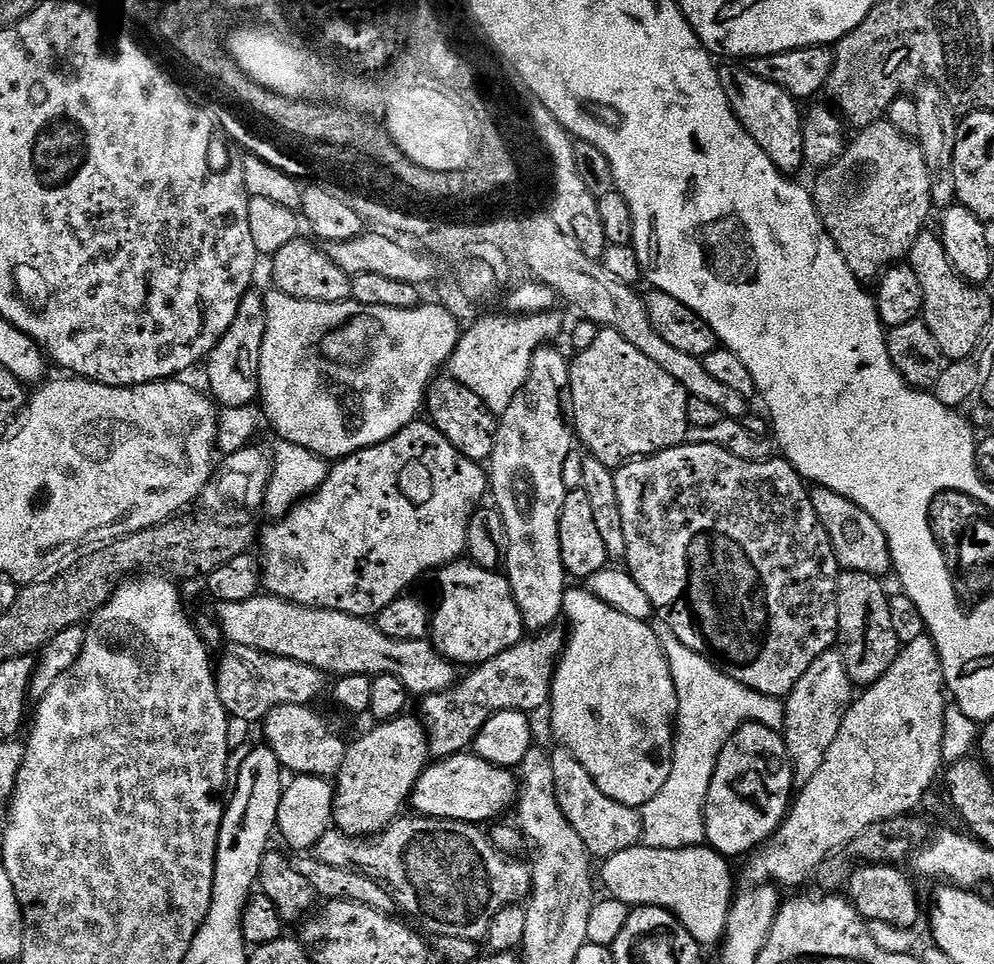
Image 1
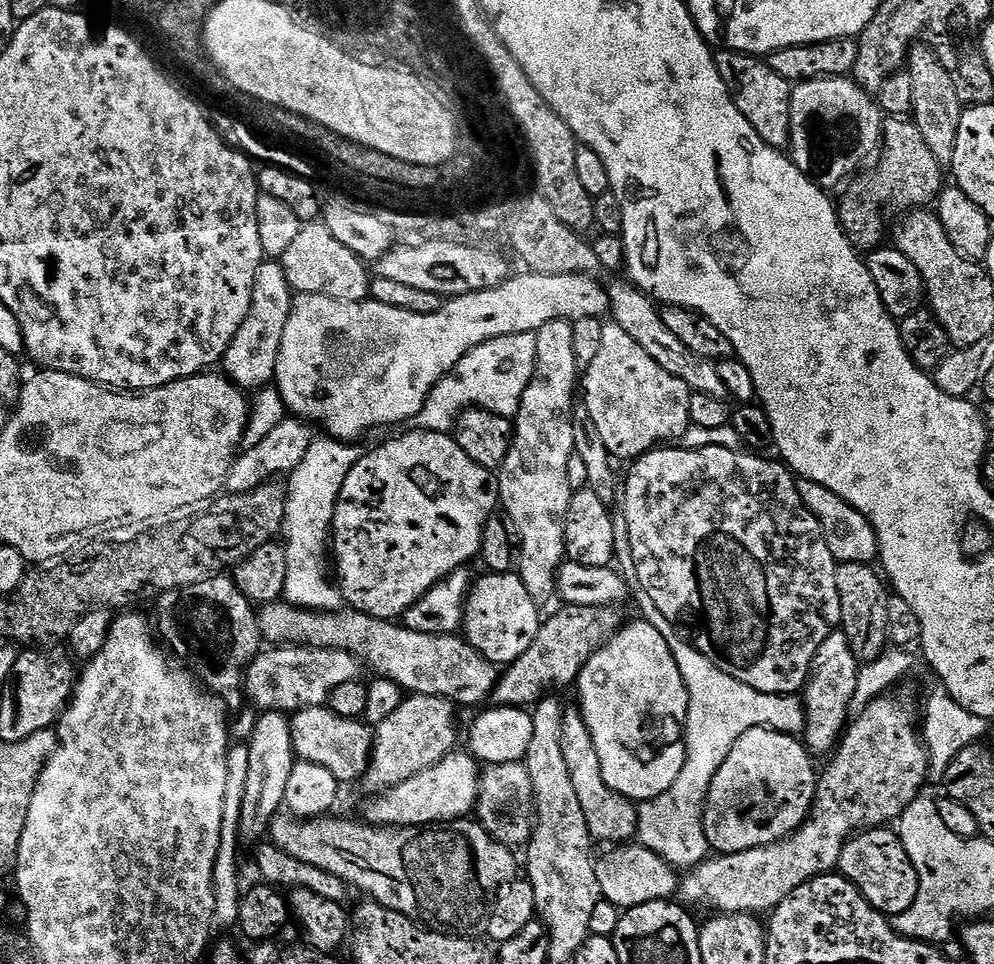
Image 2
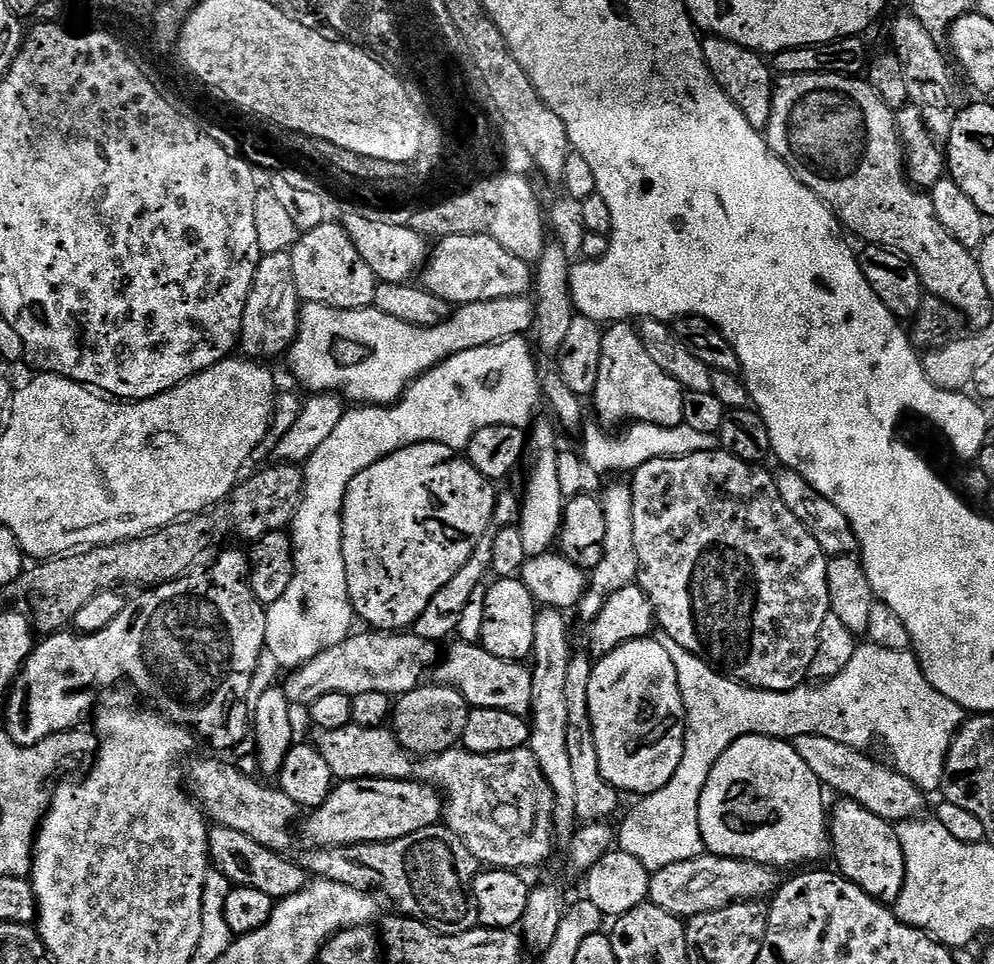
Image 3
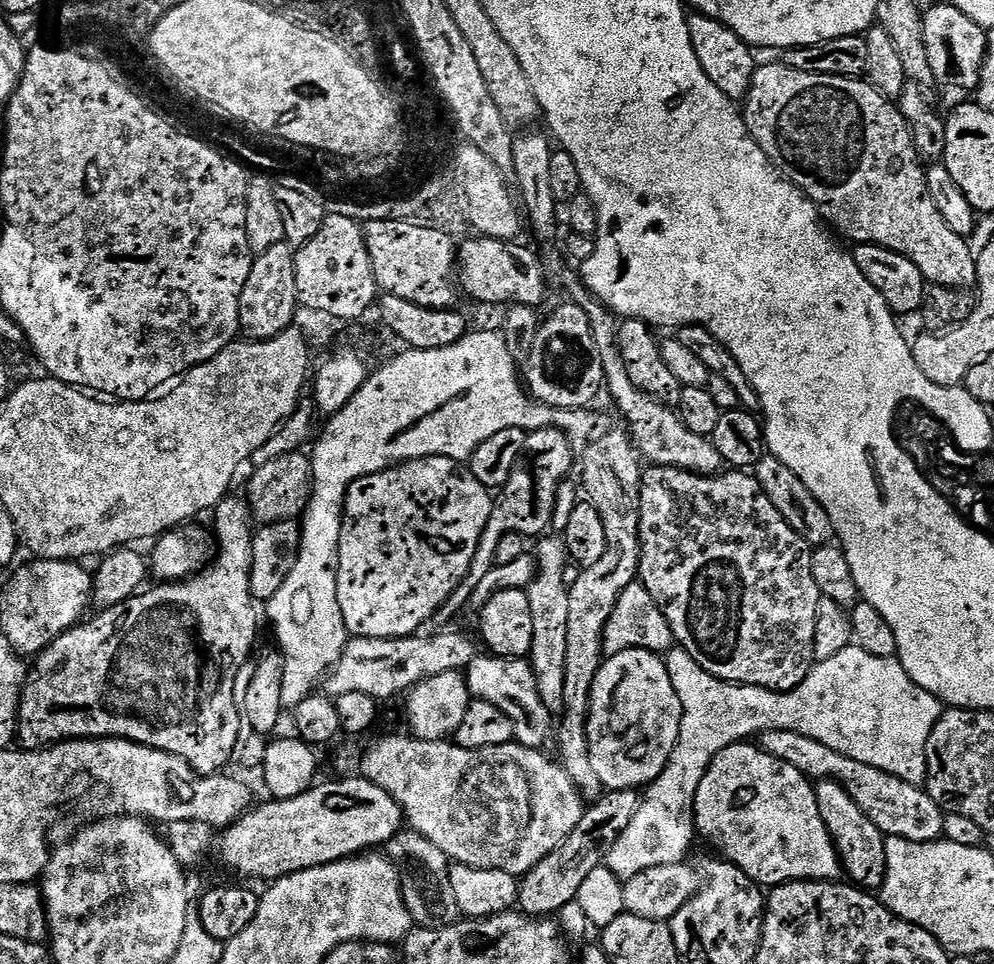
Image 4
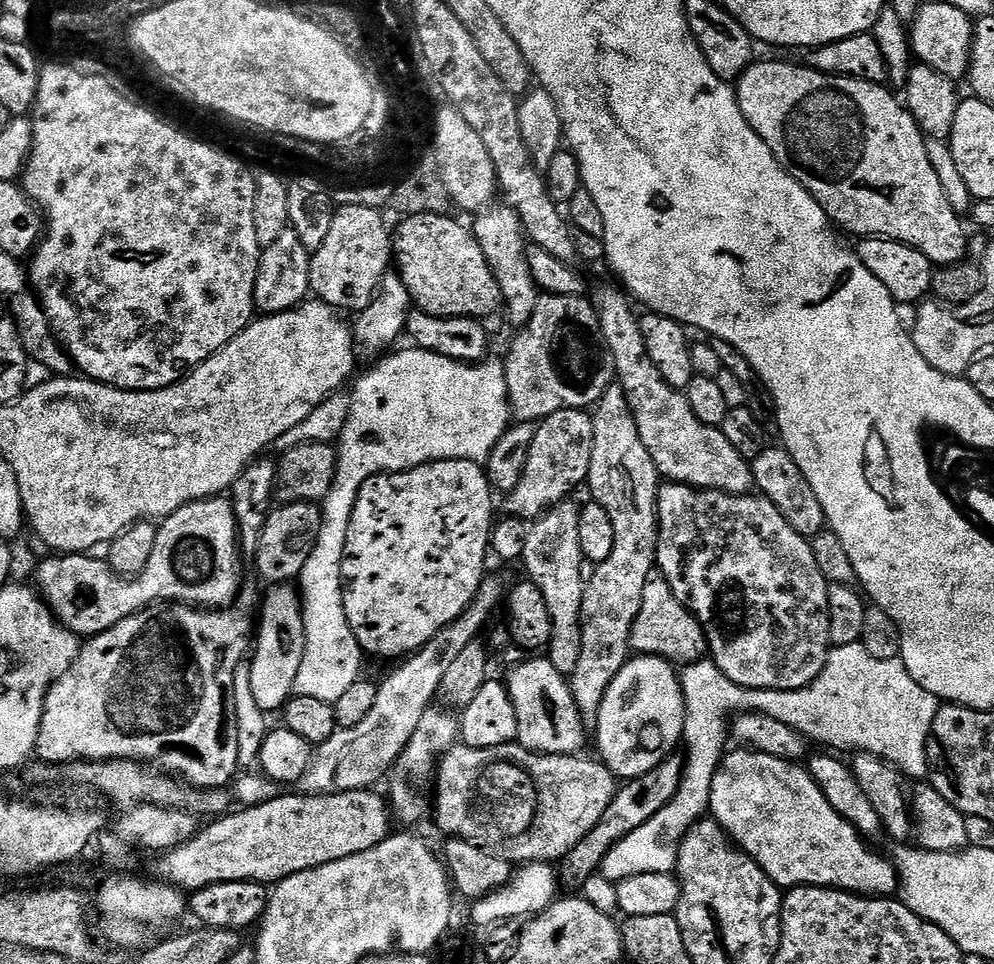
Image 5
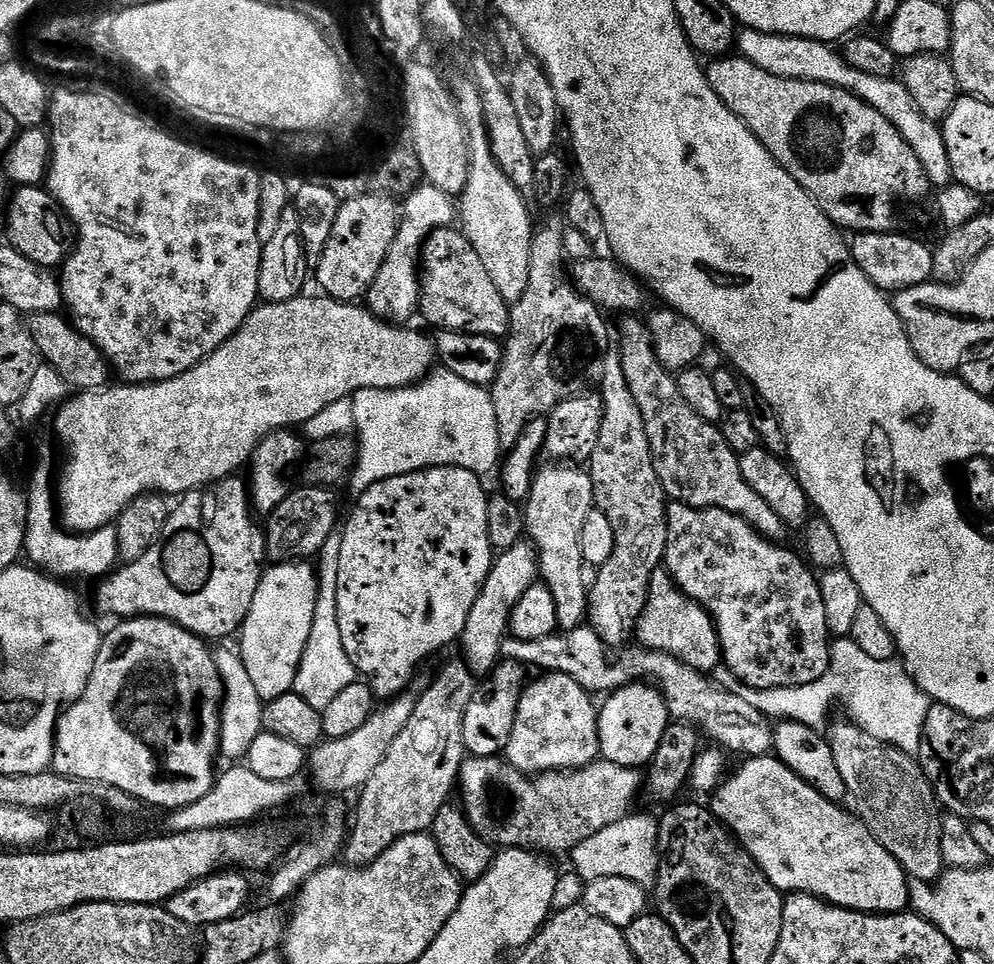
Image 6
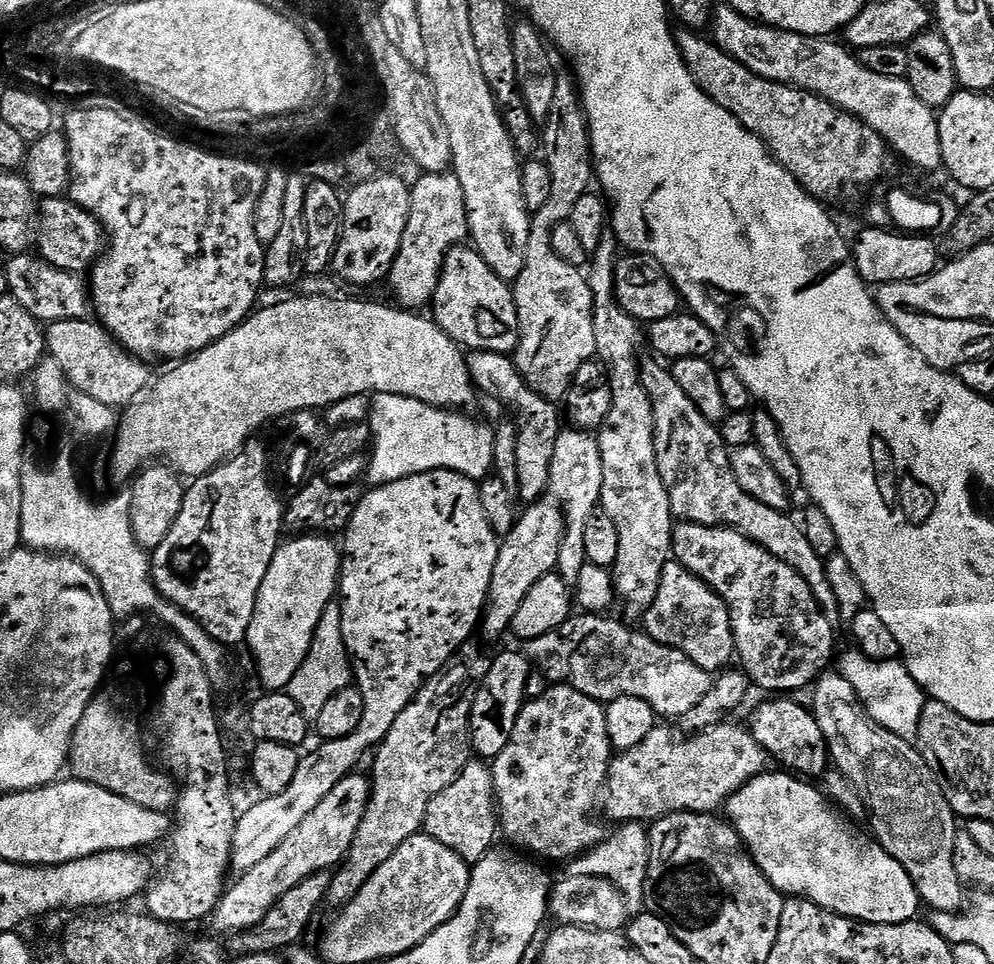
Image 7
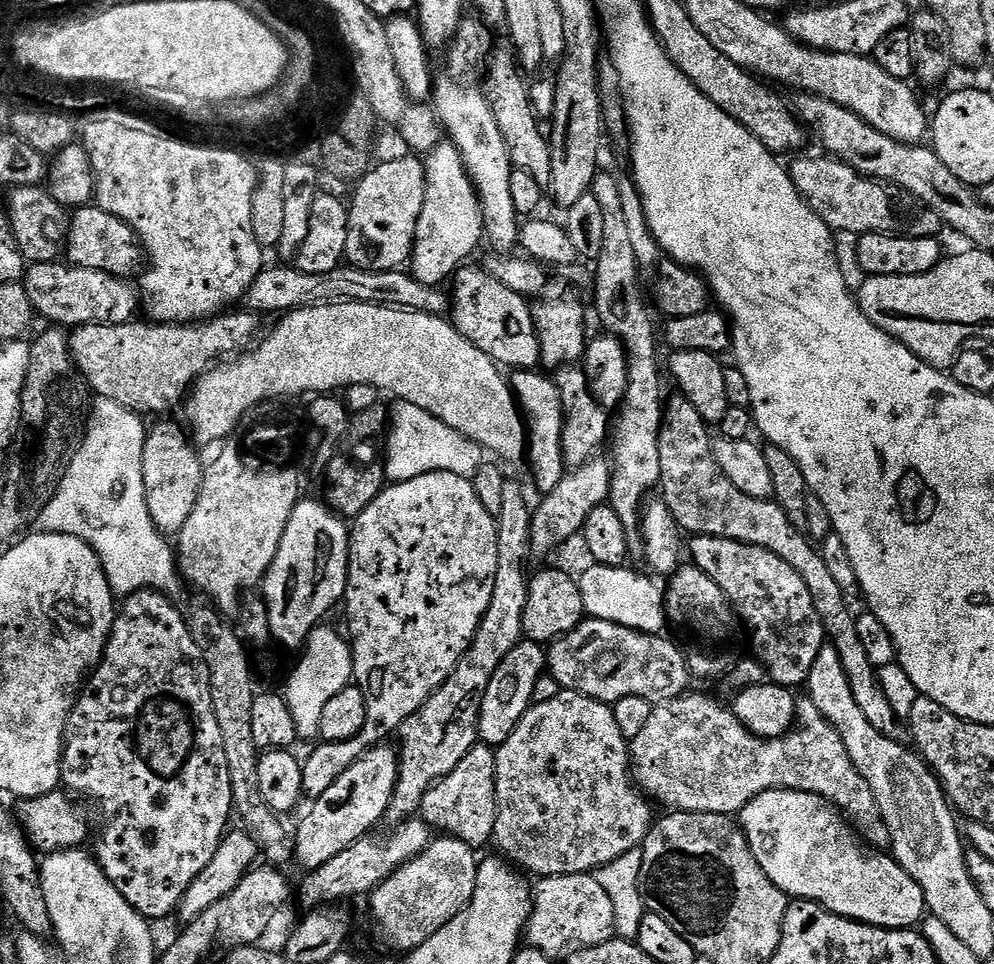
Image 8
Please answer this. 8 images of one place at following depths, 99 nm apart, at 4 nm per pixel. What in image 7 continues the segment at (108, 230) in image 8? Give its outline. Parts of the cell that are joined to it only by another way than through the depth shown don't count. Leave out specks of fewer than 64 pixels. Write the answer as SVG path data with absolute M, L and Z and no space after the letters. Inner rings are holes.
M63 195L41 199L38 204L38 227L34 233L34 248L40 259L58 270L84 274L100 259L106 247L104 228L82 206Z

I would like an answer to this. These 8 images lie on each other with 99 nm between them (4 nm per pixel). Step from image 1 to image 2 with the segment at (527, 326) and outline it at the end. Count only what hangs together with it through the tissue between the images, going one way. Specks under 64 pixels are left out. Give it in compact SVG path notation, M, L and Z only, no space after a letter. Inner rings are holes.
M503 336L471 348L428 393L428 399L418 415L419 427L429 432L447 433L457 413L469 408L497 414L511 413L513 402L519 401L524 392L520 364L516 361L516 344L517 337Z

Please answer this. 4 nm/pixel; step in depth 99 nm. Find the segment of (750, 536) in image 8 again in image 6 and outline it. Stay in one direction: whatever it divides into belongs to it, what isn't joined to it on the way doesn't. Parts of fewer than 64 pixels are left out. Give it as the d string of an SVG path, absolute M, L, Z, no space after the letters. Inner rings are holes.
M636 314L623 317L620 324L620 361L622 374L630 385L630 394L642 410L642 422L646 422L646 438L650 442L650 454L654 470L665 497L677 504L691 508L717 508L742 518L760 536L773 542L784 542L790 528L782 518L774 514L769 503L750 488L742 476L740 456L726 446L717 425L706 422L686 406L682 394L678 394L676 378L658 360L652 345L647 323Z

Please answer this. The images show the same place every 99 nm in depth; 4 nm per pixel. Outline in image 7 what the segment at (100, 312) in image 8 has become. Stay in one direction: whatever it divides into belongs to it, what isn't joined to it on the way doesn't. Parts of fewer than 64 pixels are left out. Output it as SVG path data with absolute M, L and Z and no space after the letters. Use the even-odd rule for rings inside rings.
M36 254L12 256L6 265L9 293L18 298L36 320L53 324L63 320L83 320L89 315L90 288L83 275L58 270Z

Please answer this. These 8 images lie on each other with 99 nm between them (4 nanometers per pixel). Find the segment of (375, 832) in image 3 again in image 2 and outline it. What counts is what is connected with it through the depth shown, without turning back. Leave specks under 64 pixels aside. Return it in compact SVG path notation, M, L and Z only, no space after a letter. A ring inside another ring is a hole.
M453 751L442 758L442 762L430 766L430 770L422 770L422 774L414 774L414 778L406 778L401 784L368 798L364 804L363 819L382 828L422 828L429 824L448 824L452 820L465 819L473 811L478 795L478 776L475 771L472 773L472 767L474 761L467 751Z

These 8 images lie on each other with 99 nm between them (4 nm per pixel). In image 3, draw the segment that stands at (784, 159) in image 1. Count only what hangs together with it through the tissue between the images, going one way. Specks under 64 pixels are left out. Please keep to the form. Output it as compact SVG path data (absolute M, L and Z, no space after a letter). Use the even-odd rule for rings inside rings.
M705 37L701 41L701 48L712 76L734 104L742 110L750 126L758 130L767 129L772 113L774 90L774 74L767 61L752 49L720 37Z

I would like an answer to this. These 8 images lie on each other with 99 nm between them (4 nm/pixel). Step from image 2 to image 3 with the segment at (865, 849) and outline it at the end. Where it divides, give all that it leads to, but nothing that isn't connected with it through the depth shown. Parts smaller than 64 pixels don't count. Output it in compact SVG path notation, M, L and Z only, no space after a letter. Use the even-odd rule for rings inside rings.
M840 798L837 801L836 809L830 812L830 852L836 855L835 867L839 875L854 882L854 886L878 903L895 905L906 878L906 858L895 827L889 821L878 818L878 814L870 814L870 810L856 800Z

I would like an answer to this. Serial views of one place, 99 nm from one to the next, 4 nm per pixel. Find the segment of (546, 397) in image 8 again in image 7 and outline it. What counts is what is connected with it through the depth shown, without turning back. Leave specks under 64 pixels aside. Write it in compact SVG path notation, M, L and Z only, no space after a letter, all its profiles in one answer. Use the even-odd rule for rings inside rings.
M471 351L467 355L468 369L470 370L471 380L475 385L477 391L490 394L494 398L505 398L506 401L516 407L518 412L517 423L522 425L522 429L517 435L518 440L518 478L519 478L519 499L525 504L533 504L541 499L546 493L549 484L549 468L550 461L554 456L554 447L557 442L558 434L562 430L562 423L560 424L560 416L562 420L562 414L557 410L559 408L553 401L546 399L544 396L539 395L527 382L522 378L519 371L516 369L515 361L507 354L503 352L494 351Z

